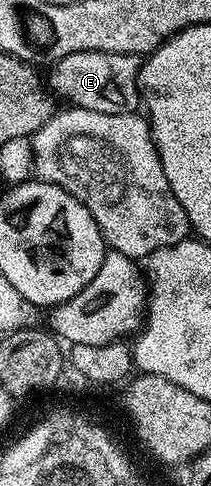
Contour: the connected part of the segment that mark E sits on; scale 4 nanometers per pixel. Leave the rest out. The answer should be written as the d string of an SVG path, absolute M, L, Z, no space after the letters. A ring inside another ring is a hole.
M84 50L56 60L49 79L47 75L47 85L56 98L61 97L74 107L97 113L134 112L139 105L137 79L140 64L140 58L135 55Z

